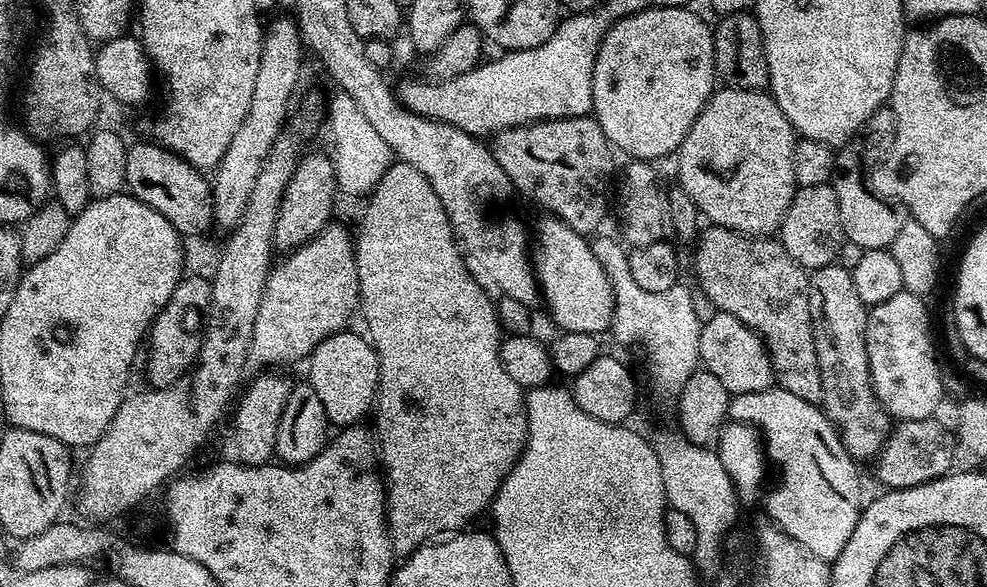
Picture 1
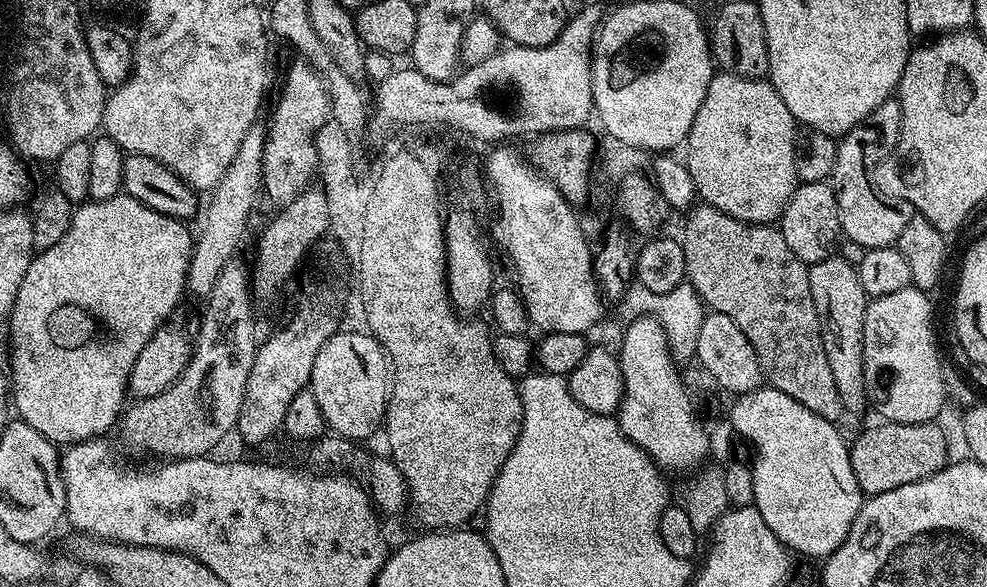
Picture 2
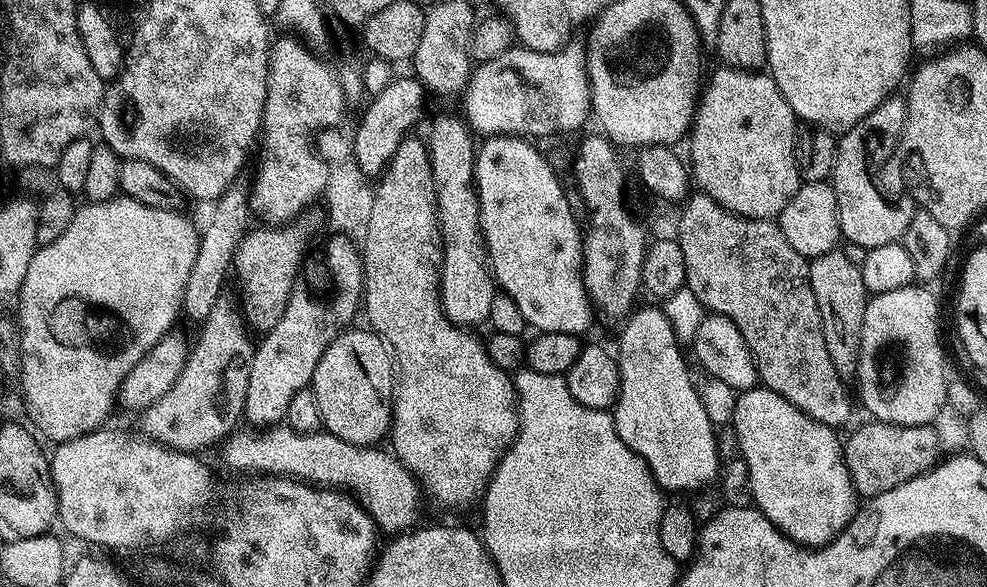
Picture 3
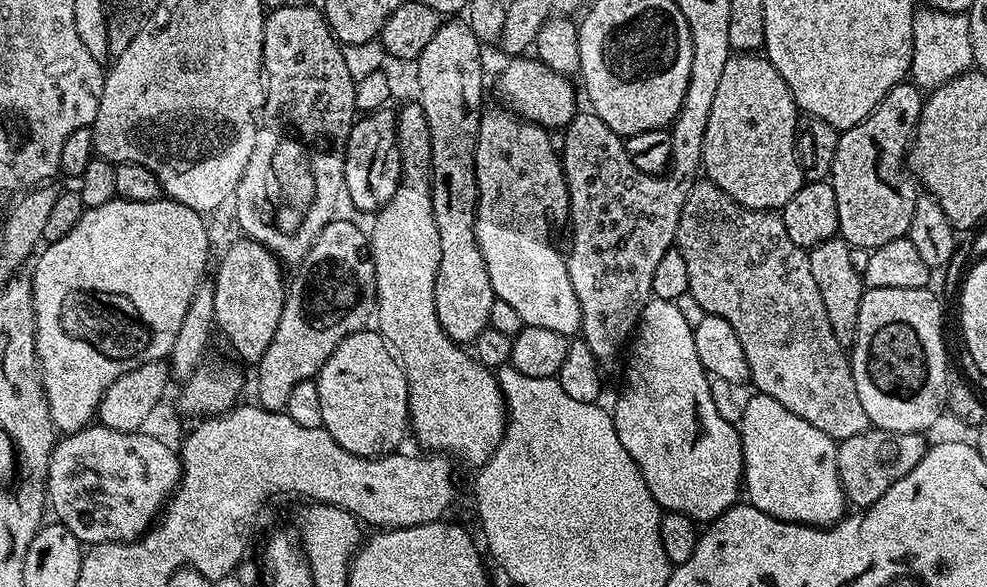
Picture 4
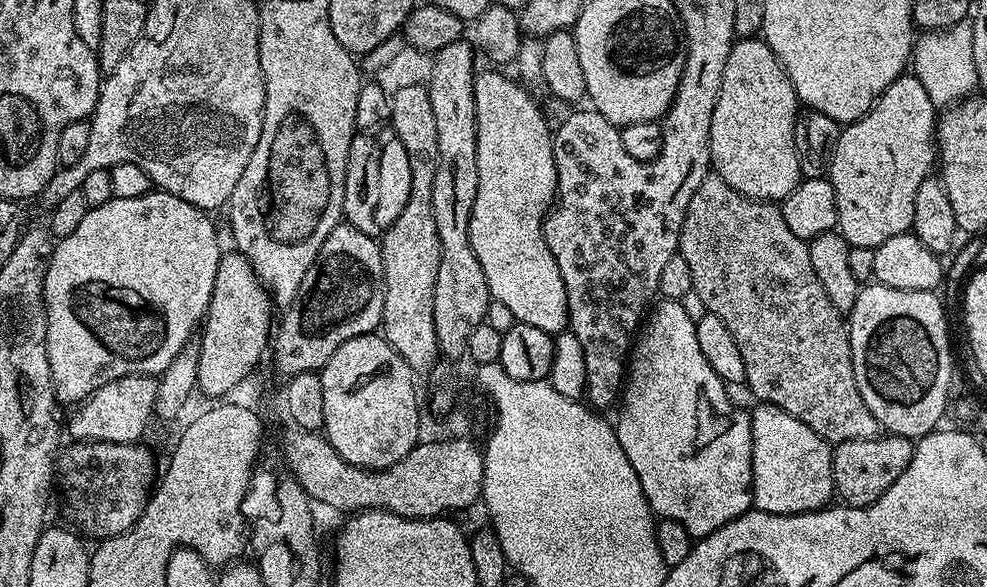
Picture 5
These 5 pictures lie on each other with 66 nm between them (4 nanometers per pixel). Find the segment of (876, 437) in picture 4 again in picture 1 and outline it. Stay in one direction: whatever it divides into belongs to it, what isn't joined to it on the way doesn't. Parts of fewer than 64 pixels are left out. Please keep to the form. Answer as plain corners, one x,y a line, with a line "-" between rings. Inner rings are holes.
940,418
926,420
902,420
893,427
892,433
884,443
884,448
874,461
876,476
885,489
913,488
938,480
953,471
952,463
958,453
958,441
953,429
948,428

